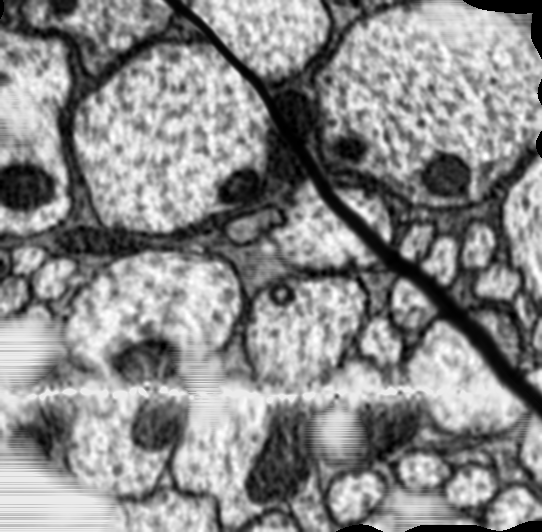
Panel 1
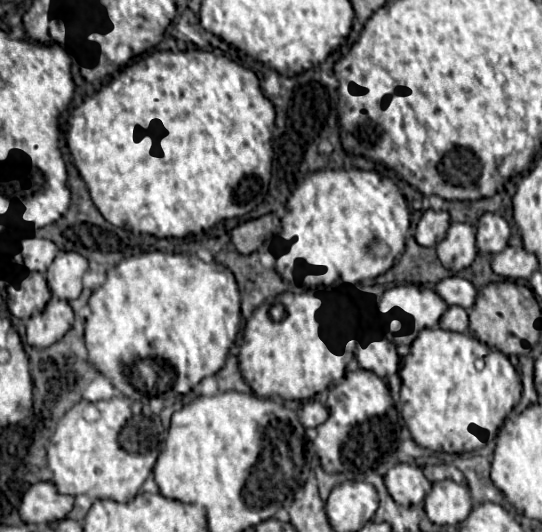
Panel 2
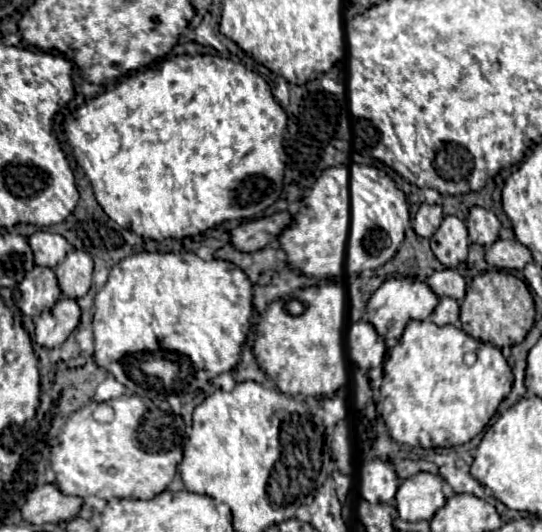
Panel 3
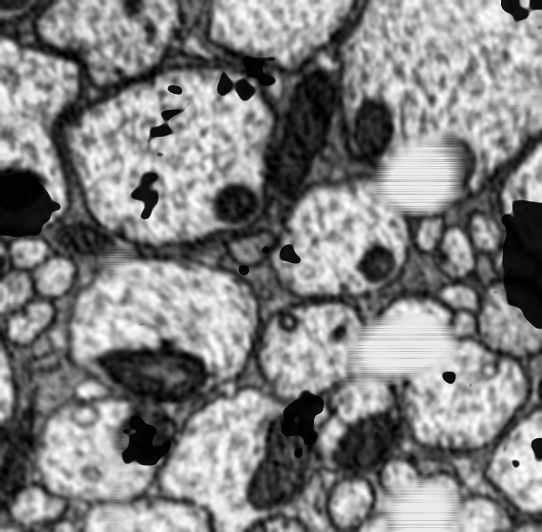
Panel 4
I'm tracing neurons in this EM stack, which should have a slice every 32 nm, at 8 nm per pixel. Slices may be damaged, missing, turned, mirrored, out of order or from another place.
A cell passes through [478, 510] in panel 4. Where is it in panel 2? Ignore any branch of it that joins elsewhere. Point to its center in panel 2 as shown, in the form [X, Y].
[490, 528]

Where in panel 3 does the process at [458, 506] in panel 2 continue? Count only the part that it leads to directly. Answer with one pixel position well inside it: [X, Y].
[419, 497]

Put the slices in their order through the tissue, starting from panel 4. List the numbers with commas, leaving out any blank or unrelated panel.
4, 3, 2, 1

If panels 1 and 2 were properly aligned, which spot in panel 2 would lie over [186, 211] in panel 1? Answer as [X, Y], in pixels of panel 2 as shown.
[198, 212]

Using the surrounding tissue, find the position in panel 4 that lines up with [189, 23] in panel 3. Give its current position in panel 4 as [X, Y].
[178, 36]

